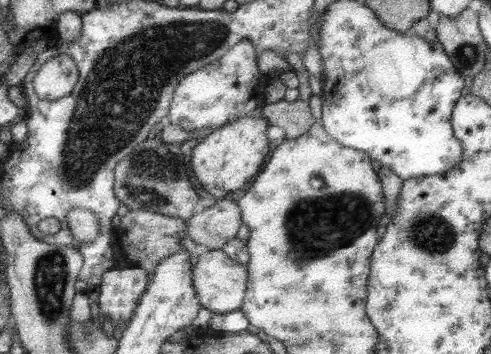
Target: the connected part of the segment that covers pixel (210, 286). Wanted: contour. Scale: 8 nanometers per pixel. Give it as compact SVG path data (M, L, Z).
M221 249L204 250L197 259L193 271L191 271L191 278L192 287L201 307L219 314L241 309L243 297L246 296L246 289L248 288L247 266L235 262Z

